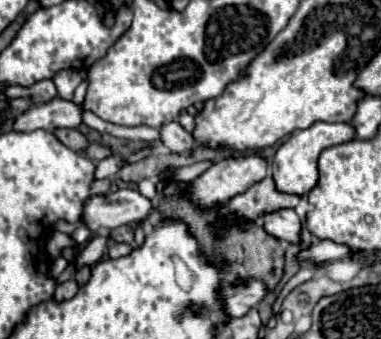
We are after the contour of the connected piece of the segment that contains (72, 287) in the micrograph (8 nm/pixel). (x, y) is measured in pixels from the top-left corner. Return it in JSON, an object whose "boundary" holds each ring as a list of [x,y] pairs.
{"boundary":[[[66,280],[66,282],[62,282],[62,284],[56,286],[54,300],[70,300],[76,292],[78,292],[78,284],[76,284],[76,280]]]}

